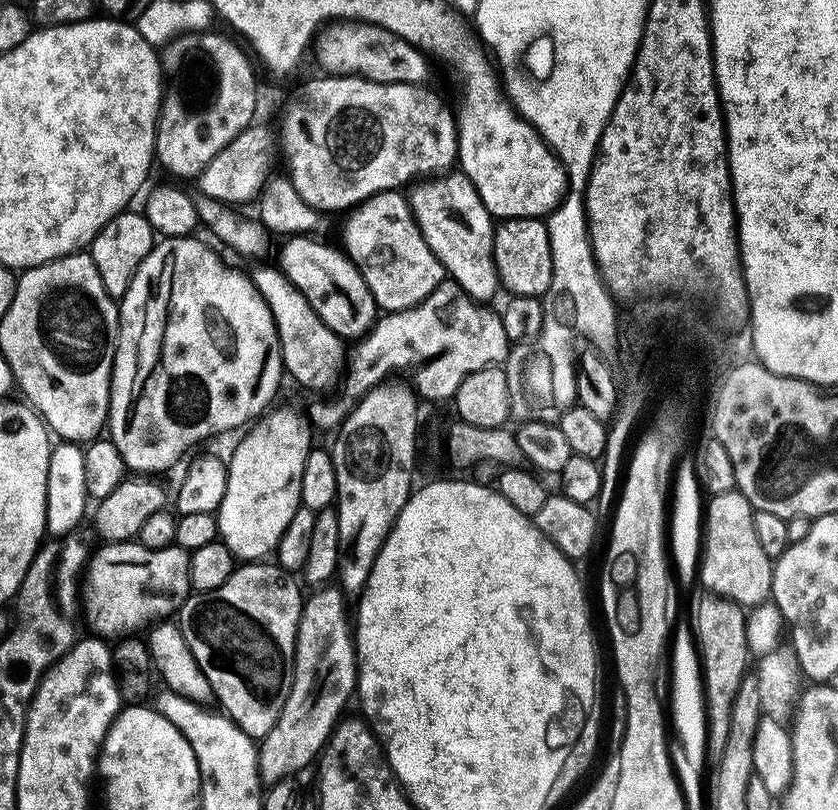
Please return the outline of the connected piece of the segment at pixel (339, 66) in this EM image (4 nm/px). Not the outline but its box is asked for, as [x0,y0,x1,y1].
[314,18,429,85]

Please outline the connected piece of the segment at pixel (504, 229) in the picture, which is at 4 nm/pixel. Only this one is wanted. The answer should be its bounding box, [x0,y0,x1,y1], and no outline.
[492,216,552,298]

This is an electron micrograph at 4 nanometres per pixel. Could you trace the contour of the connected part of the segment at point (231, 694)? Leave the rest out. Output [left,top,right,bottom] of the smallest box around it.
[178,562,302,738]

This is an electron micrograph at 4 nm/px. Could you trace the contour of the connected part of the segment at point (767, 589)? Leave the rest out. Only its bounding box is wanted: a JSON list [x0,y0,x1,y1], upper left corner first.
[698,490,773,606]

